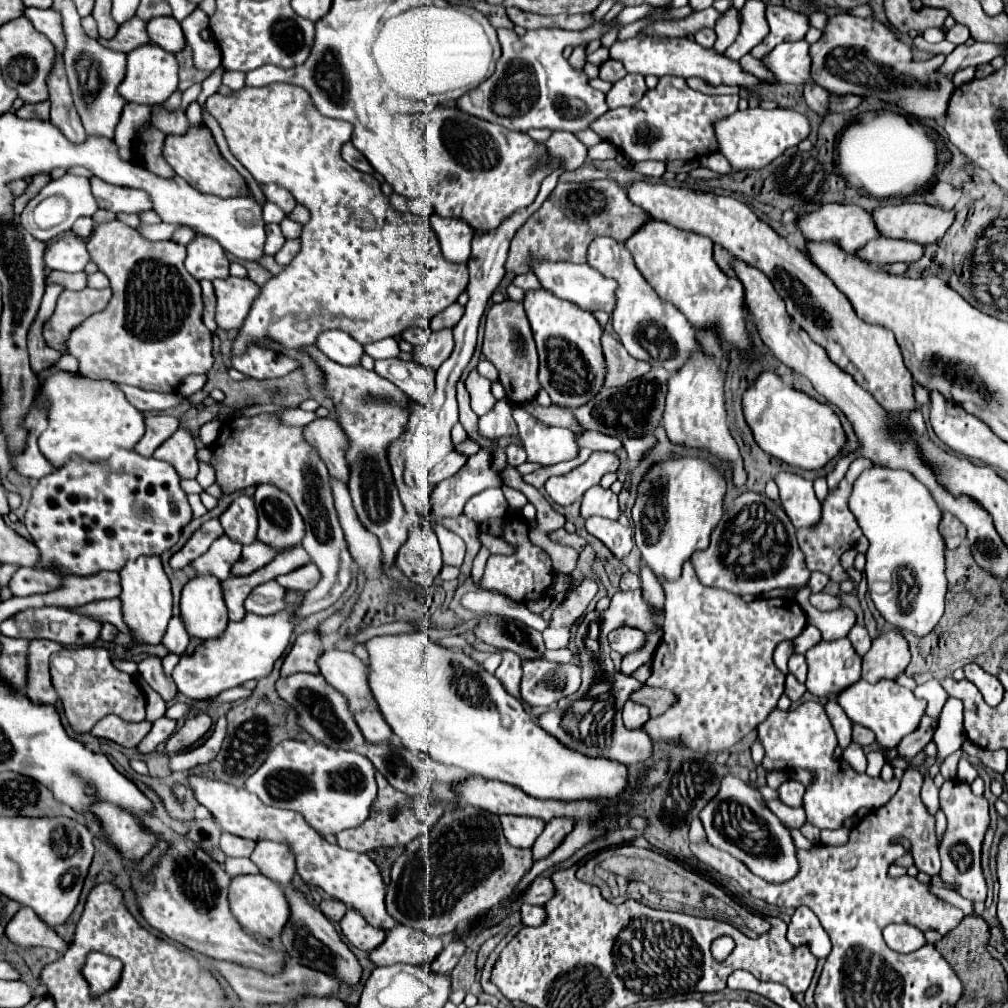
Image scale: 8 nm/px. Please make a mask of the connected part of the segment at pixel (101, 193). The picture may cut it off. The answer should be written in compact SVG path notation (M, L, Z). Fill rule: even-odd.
M97 176L91 178L91 188L93 196L97 200L99 208L111 210L111 212L141 212L151 208L151 200L143 190L135 188L125 188L125 186L115 186L99 180Z

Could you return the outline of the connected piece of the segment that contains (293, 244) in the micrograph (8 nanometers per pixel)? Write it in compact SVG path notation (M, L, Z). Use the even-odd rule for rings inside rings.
M295 238L295 240L287 240L285 246L275 254L275 260L277 260L279 264L287 266L287 264L291 264L291 260L299 254L299 250L301 250L301 240L299 240L299 238Z

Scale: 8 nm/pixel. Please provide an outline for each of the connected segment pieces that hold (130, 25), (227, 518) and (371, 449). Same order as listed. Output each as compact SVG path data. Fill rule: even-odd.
M133 16L133 18L129 18L127 22L123 22L121 26L119 26L119 32L115 34L115 38L111 38L111 40L103 40L103 38L99 38L99 42L103 44L103 46L109 46L109 48L113 48L113 50L121 50L121 52L131 52L133 48L137 48L139 44L145 44L145 42L149 42L149 36L147 36L147 30L145 30L145 22L143 20L139 20L139 16Z
M249 496L235 498L229 508L219 516L221 526L229 538L235 538L241 544L251 544L257 534L257 510L255 502Z
M303 346L299 350L309 354L323 372L325 394L333 400L337 408L335 412L337 422L349 440L349 446L347 446L347 464L351 468L349 490L351 490L355 512L363 522L363 526L379 536L383 562L391 566L399 546L407 540L407 528L401 522L403 504L399 500L391 466L387 462L387 446L403 434L411 414L411 406L415 402L411 402L403 394L403 390L399 390L393 382L379 378L373 370L367 370L361 364L341 366L337 362L331 362L323 352L319 352L317 346ZM343 396L345 396L345 406L341 406Z

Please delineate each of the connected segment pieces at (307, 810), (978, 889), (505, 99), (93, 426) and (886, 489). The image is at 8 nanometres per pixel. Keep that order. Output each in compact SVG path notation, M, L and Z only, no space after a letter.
M285 740L277 744L259 766L245 788L257 794L267 806L295 810L321 834L337 834L367 820L371 802L377 798L375 766L363 754L353 750L331 750L321 742Z
M947 780L941 786L939 800L941 800L941 810L947 816L947 830L939 846L939 854L941 854L939 876L943 878L943 882L959 884L959 894L963 898L973 902L985 902L987 884L981 868L981 846L983 846L983 836L989 828L989 804L983 796L975 796L969 784L957 780Z
M627 6L611 22L595 22L595 26L589 26L587 30L539 28L519 36L515 30L497 28L503 54L497 60L495 74L483 82L483 86L463 94L457 100L457 110L517 132L527 132L531 128L551 128L575 134L579 130L587 130L595 118L607 112L605 94L599 90L585 94L587 76L563 74L563 46L589 44L599 40L611 28L623 28L639 20L643 14L647 14L647 10L647 6Z
M53 372L35 396L37 408L47 408L47 430L39 436L41 454L53 468L65 466L73 456L83 460L107 460L115 448L133 450L145 434L145 416L111 380L93 380L81 372Z
M873 466L871 470L865 470L857 478L853 494L849 498L849 508L869 540L865 576L875 608L893 628L901 632L911 632L917 638L927 636L943 616L943 600L947 592L945 558L943 558L945 542L939 534L941 510L937 508L931 492L907 470Z

